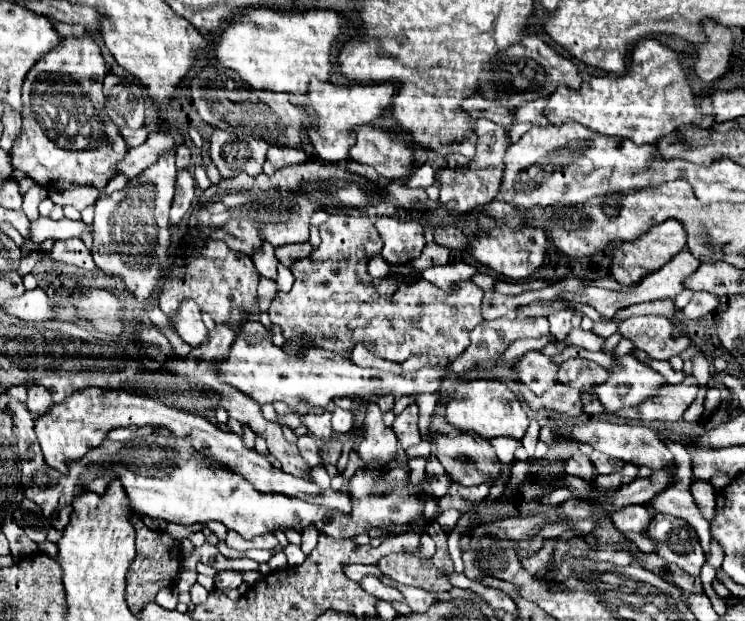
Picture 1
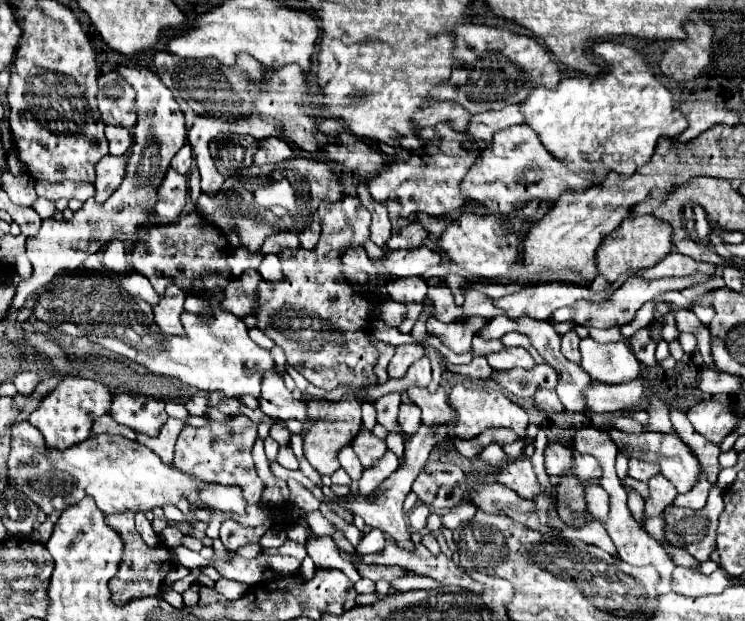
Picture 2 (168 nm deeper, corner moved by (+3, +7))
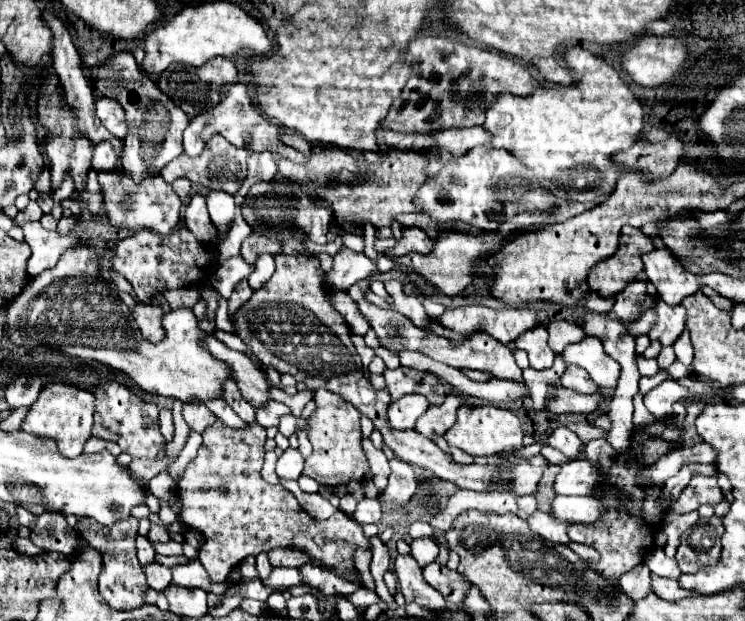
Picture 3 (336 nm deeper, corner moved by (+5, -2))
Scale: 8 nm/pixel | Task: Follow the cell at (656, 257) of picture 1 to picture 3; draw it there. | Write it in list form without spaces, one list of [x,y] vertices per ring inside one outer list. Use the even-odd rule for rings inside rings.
[[[628,230],[620,236],[620,248],[614,256],[598,262],[588,276],[590,288],[602,296],[616,296],[628,282],[636,280],[644,272],[642,254],[654,250],[650,236],[640,230]]]

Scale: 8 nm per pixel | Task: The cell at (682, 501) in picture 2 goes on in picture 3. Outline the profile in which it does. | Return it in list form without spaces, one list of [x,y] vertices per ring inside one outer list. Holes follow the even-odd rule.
[[[672,510],[666,512],[666,516],[664,516],[664,532],[666,532],[666,536],[668,536],[668,544],[666,544],[666,548],[664,548],[666,556],[674,556],[676,548],[678,548],[678,544],[680,544],[682,532],[686,532],[686,528],[694,526],[694,524],[698,522],[698,518],[700,518],[700,516],[698,516],[696,510],[694,510],[694,512],[688,512],[688,514],[676,514],[676,512],[672,512]]]

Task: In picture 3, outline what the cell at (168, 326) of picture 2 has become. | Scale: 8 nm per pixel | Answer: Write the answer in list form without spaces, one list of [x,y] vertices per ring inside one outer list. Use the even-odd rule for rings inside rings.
[[[138,302],[132,310],[132,316],[142,330],[142,336],[150,342],[162,342],[166,336],[166,330],[162,326],[164,308],[160,304],[142,304]]]

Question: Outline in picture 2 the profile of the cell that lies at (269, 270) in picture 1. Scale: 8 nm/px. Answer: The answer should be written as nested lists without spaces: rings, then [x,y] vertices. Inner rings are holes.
[[[242,246],[238,248],[232,249],[232,255],[228,259],[228,271],[232,271],[232,277],[242,275],[250,267],[256,269],[262,263],[262,253],[250,253],[250,251]]]

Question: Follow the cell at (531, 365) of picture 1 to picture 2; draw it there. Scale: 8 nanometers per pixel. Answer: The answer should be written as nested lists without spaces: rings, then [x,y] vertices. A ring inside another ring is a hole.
[[[504,347],[498,353],[488,353],[486,359],[488,359],[488,365],[492,369],[496,369],[496,371],[500,371],[500,369],[512,369],[512,367],[530,369],[534,365],[534,359],[522,347]]]

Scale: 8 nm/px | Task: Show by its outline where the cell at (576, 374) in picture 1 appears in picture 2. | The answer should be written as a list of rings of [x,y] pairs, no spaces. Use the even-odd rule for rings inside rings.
[[[546,363],[534,365],[530,371],[520,367],[512,371],[494,371],[490,379],[516,397],[532,397],[540,389],[556,387],[556,373]]]

